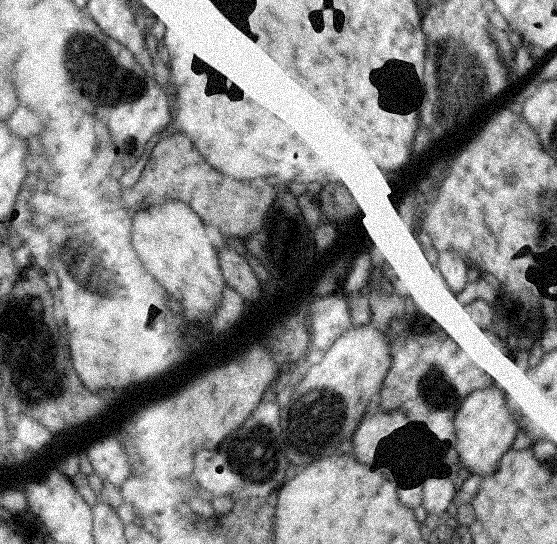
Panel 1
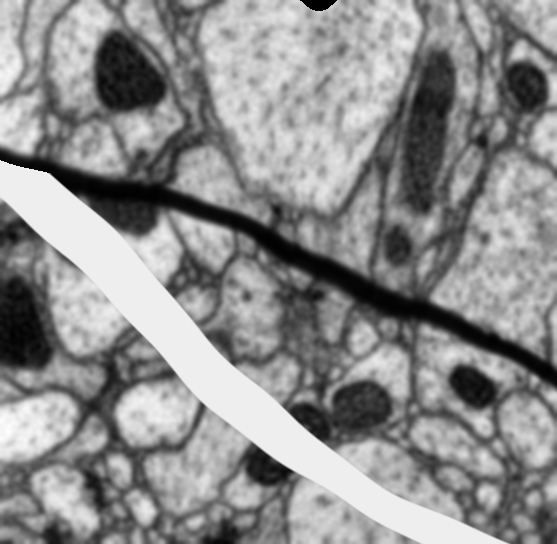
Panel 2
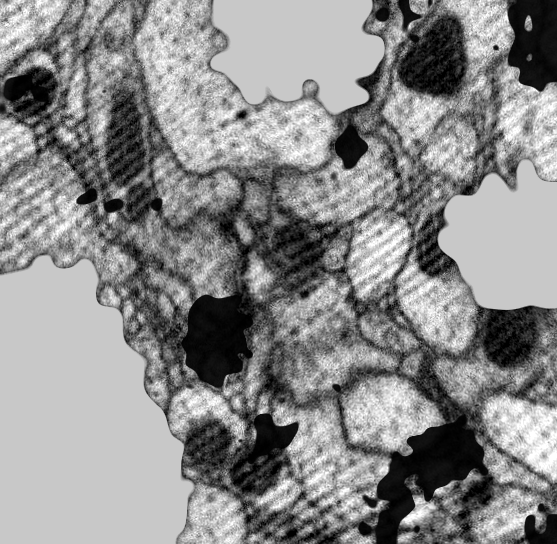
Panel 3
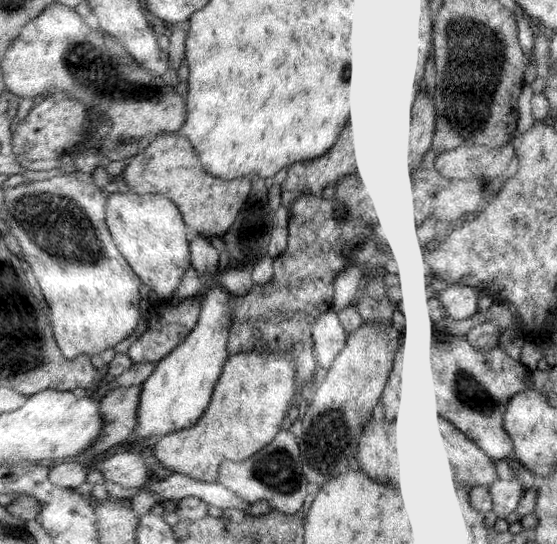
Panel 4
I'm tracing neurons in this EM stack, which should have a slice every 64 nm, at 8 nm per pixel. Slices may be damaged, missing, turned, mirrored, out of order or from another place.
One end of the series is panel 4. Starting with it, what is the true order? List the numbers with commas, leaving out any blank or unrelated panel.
4, 1, 2, 3

